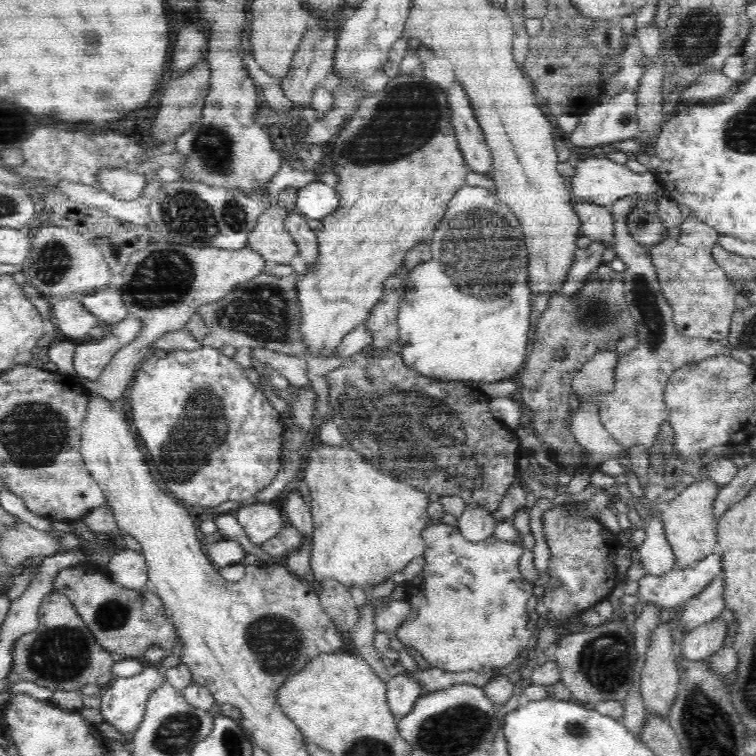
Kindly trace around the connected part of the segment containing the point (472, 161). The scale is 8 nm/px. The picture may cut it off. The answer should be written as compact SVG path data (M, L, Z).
M455 80L450 88L445 90L445 95L465 163L470 171L478 172L480 175L489 174L493 166L493 158L466 91Z

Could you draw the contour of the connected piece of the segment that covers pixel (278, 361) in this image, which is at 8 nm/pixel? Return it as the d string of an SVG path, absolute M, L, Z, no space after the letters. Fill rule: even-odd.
M265 349L250 350L252 357L265 364L270 365L274 370L278 371L280 376L286 378L290 385L297 388L310 386L307 362L303 358L282 355Z

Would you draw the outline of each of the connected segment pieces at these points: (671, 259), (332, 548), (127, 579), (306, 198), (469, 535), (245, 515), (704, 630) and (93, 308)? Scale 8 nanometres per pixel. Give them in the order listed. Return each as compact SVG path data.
M690 215L681 224L677 240L666 236L666 242L651 245L649 250L661 292L672 307L676 331L684 337L713 338L725 342L729 336L731 318L737 309L737 292L733 281L712 256L718 236L712 225L704 224L696 216Z
M314 446L308 454L308 468L304 468L301 477L306 481L312 498L309 505L313 518L312 582L320 584L320 580L335 578L348 589L358 586L366 591L372 586L380 586L380 582L392 578L396 572L402 572L409 562L425 552L426 543L421 534L430 519L427 513L429 494L390 476L394 476L394 472L386 472L386 468L374 470L372 464L354 450Z
M130 549L112 551L109 560L110 576L117 584L124 585L125 588L147 587L149 578L147 566L142 555Z
M314 181L297 189L296 204L298 212L306 219L320 220L339 207L339 198L334 188Z
M468 504L457 522L457 528L466 540L478 541L493 536L498 521L494 519L492 512L475 504Z
M259 501L256 504L244 505L234 511L240 526L245 530L250 542L261 545L286 525L281 509L271 502Z
M720 618L701 624L679 637L679 657L702 660L703 657L713 656L722 648L726 636L727 626Z
M108 288L108 290L100 290L100 292L83 296L80 302L88 312L93 312L100 320L106 323L117 323L129 316L121 300L119 290Z

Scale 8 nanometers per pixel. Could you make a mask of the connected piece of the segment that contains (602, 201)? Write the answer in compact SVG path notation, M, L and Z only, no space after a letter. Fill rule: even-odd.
M590 156L581 160L575 166L572 176L569 176L570 184L576 200L586 201L600 206L610 206L624 195L636 195L641 198L649 197L650 193L660 189L659 180L655 173L648 171L642 175L630 171L626 165L620 165L610 161L608 157L598 158Z

